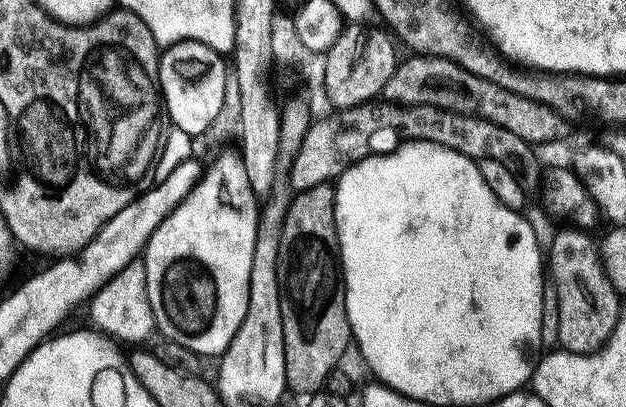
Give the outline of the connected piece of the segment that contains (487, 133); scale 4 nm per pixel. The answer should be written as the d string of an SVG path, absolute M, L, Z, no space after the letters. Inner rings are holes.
M433 106L403 107L403 116L399 120L399 130L393 130L391 134L397 136L399 145L404 143L405 134L409 134L411 140L434 140L435 143L445 146L449 150L457 150L457 154L465 154L470 160L476 162L485 158L493 158L493 162L501 162L501 166L507 167L512 172L513 178L517 178L517 182L521 182L521 190L528 194L538 193L543 187L545 168L544 165L539 165L539 160L535 157L536 149L532 145L527 144L525 138L517 138L517 134L512 134L510 130L505 130L505 126L497 126L488 120L478 120L476 116L457 114L456 112L441 110Z

